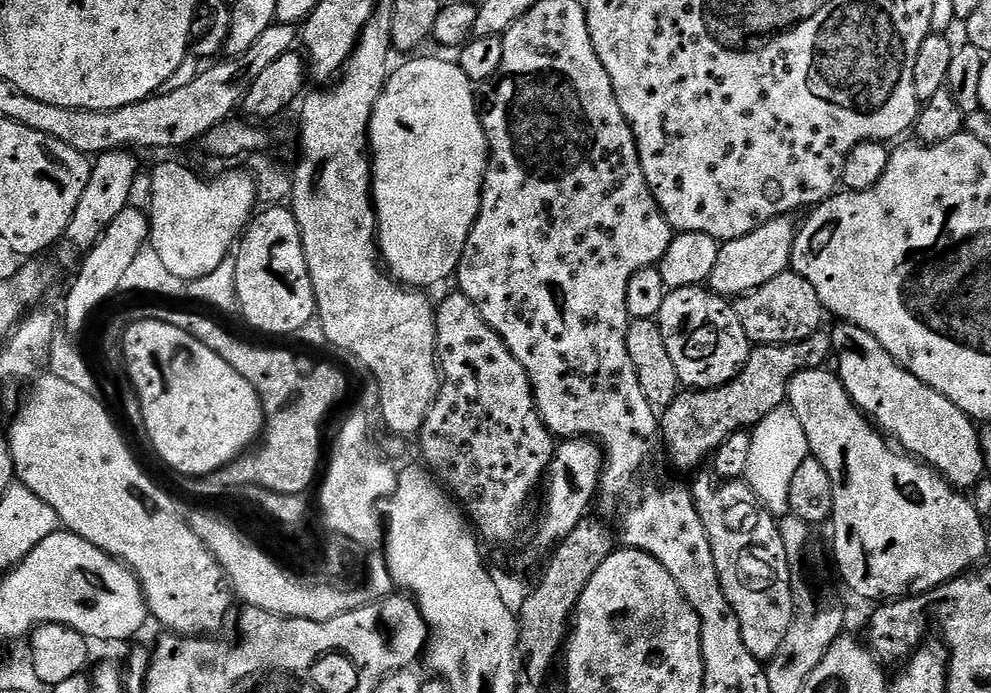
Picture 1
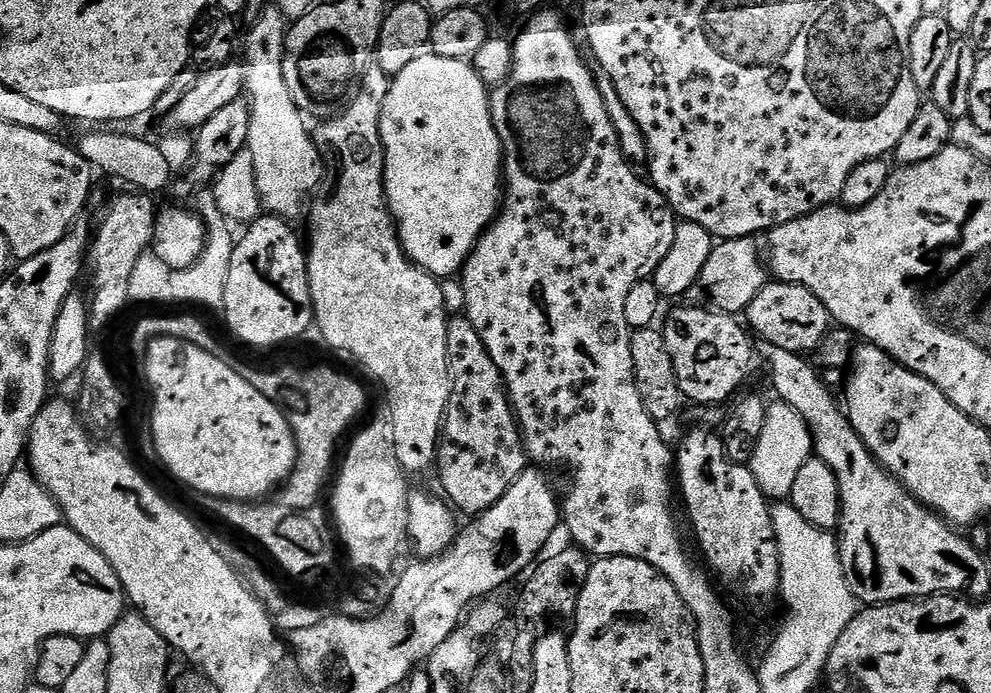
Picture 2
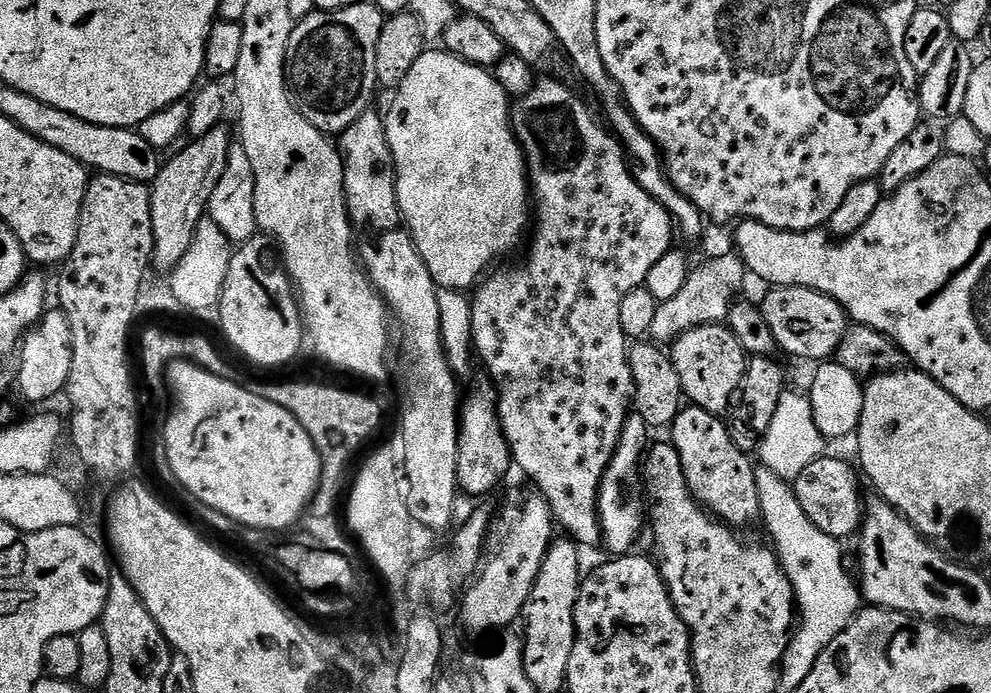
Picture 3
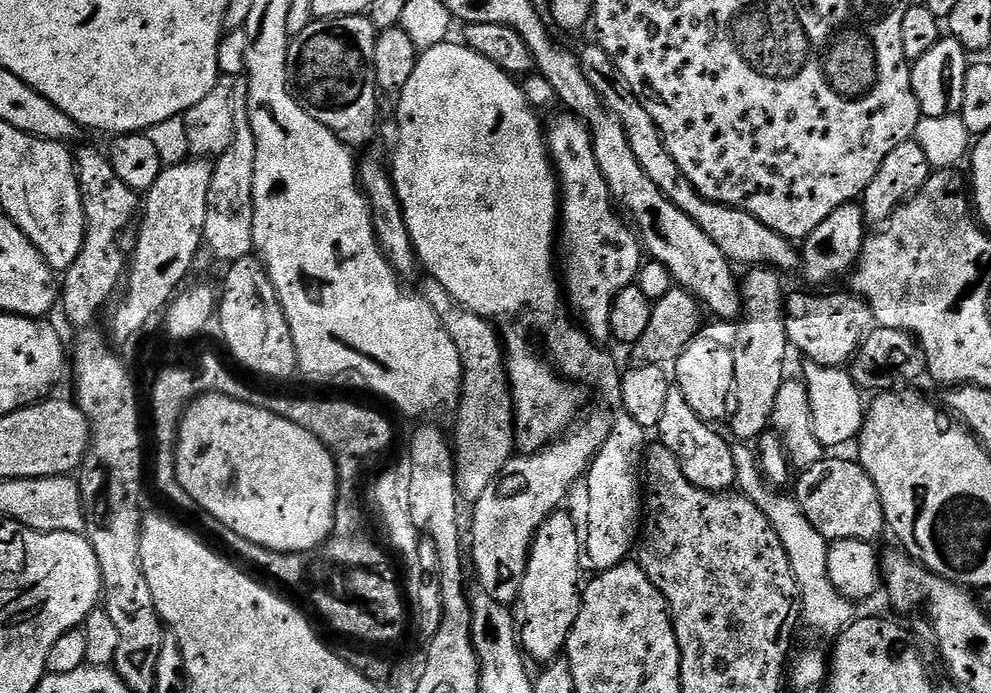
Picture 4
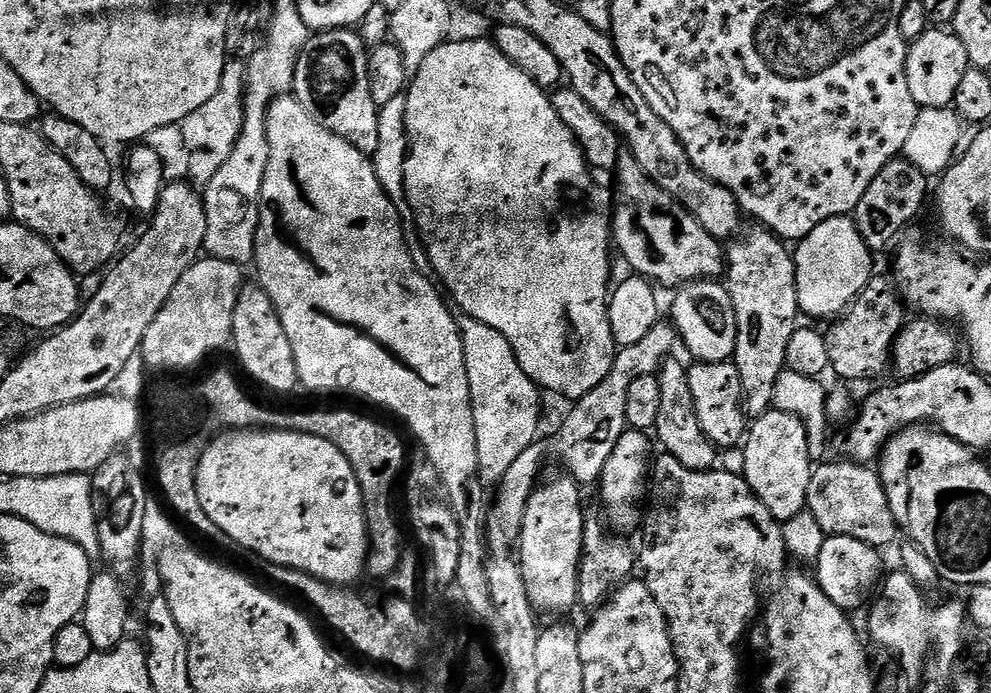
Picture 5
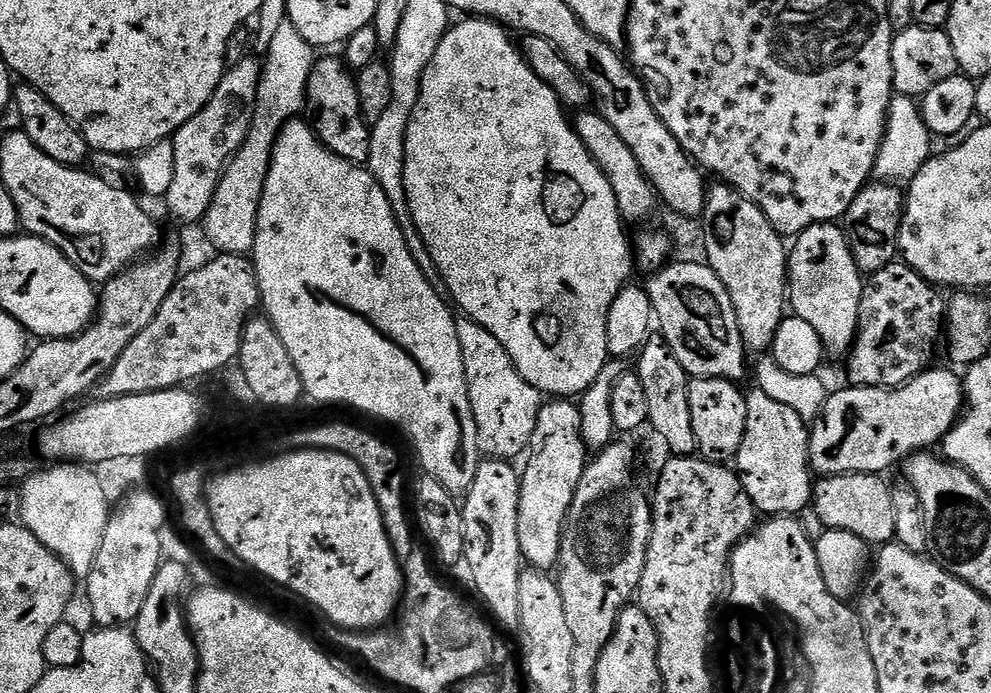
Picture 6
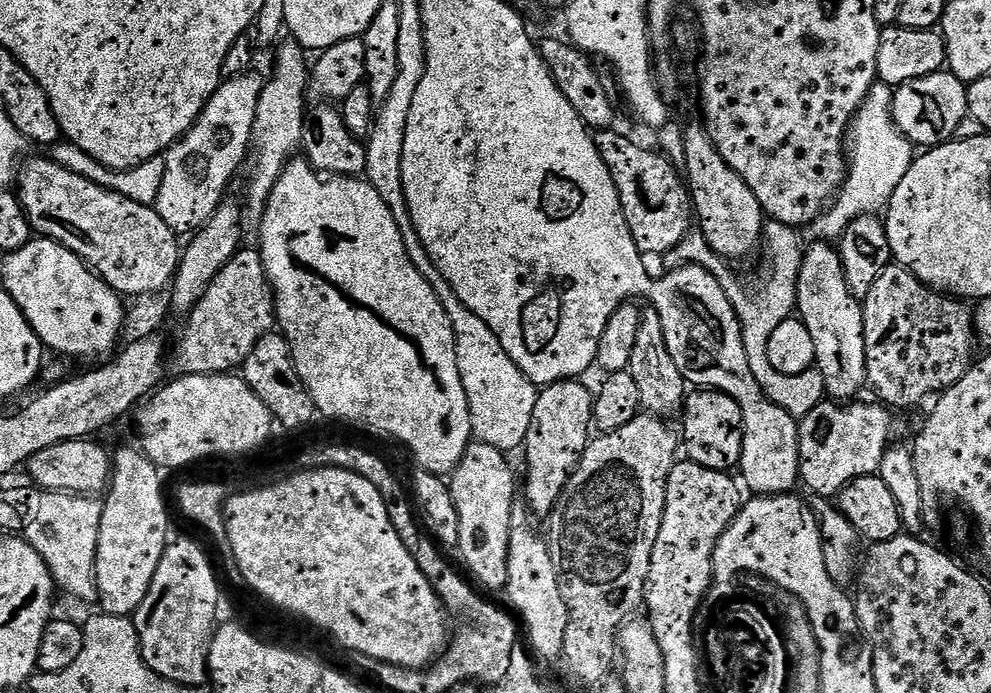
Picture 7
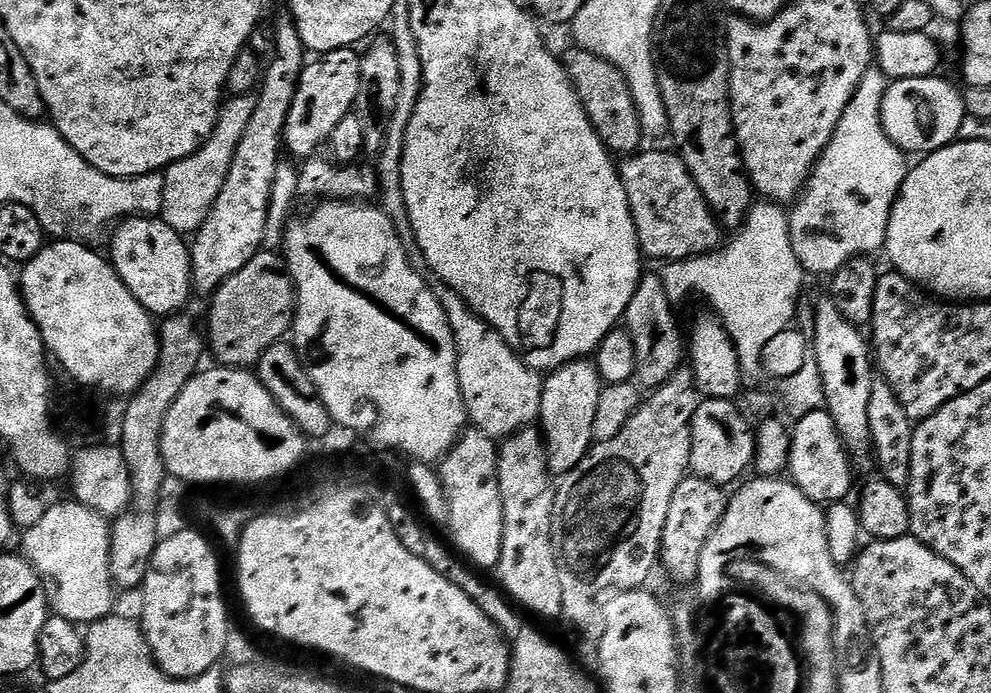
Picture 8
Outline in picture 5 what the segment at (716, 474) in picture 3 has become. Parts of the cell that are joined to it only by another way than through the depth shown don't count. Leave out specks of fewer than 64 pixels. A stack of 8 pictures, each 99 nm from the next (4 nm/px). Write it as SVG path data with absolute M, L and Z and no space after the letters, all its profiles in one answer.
M669 358L660 365L658 373L660 382L660 401L658 402L658 418L654 436L660 439L660 444L667 455L678 458L682 466L695 472L707 472L717 463L718 449L702 434L698 426L698 418L694 410L694 402L690 398L688 386L688 368L680 365L676 358Z

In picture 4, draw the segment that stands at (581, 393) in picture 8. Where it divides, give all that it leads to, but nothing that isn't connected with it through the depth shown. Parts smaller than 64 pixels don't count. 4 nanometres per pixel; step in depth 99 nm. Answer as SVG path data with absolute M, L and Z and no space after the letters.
M557 510L536 529L528 555L526 574L522 578L518 608L524 611L524 624L519 625L518 639L529 657L552 662L568 647L568 635L578 618L582 579L582 532L564 510Z

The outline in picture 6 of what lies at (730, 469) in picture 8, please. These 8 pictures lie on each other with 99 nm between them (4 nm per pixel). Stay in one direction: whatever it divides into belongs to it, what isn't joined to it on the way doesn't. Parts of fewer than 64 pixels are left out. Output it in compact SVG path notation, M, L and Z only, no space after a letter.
M701 376L693 379L688 386L690 394L690 418L694 422L694 438L697 449L706 454L707 459L713 462L728 462L735 457L737 450L742 446L742 438L746 434L746 426L750 422L748 414L748 398L742 391L741 385L722 378L706 378Z

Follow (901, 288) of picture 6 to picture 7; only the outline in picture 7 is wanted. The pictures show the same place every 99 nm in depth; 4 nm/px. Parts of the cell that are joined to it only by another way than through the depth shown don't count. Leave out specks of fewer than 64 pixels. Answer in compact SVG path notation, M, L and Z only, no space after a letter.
M890 266L878 278L878 282L874 282L874 286L870 290L868 296L862 300L864 310L864 328L866 338L866 370L868 371L867 387L873 388L877 392L879 399L883 401L887 407L893 410L899 408L916 408L923 402L927 396L931 398L939 397L947 388L953 388L962 377L967 374L974 364L974 356L972 358L972 344L974 345L974 312L967 303L961 302L956 298L949 298L932 288L926 287L921 280L914 274L910 274L904 268L899 266Z

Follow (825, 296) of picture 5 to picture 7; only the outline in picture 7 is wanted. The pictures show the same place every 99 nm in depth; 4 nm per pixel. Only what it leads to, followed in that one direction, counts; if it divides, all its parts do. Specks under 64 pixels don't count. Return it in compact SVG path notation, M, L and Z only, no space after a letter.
M827 241L810 246L805 249L797 282L796 312L814 340L815 367L824 379L825 393L833 401L852 402L868 382L863 305L849 290L839 251Z

